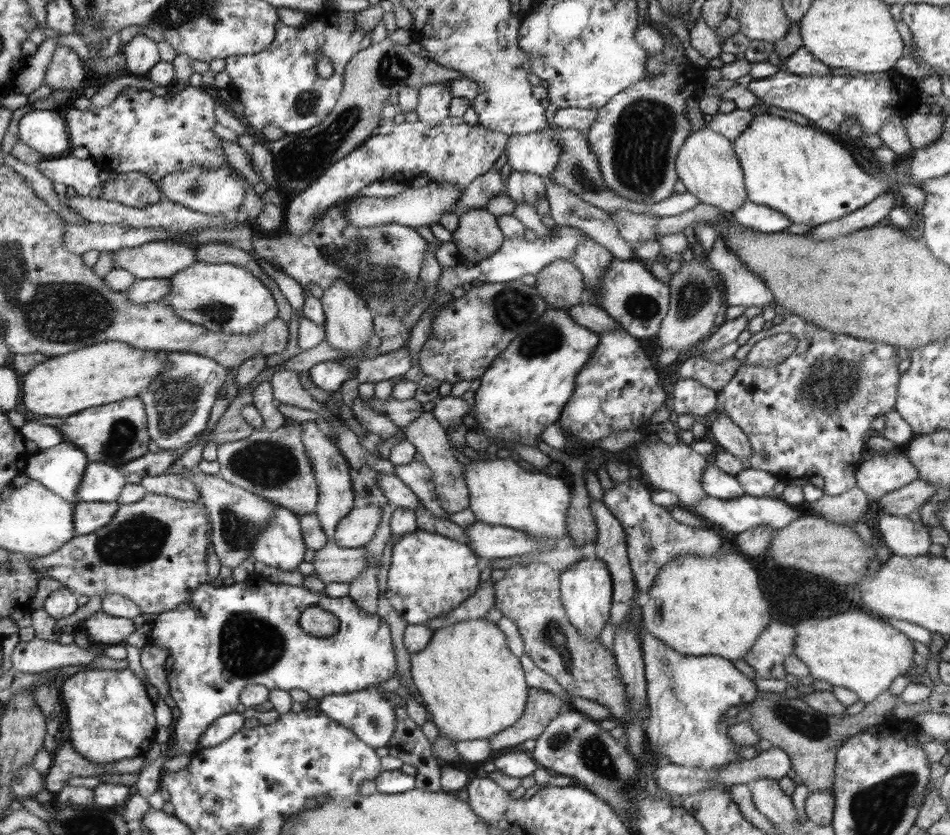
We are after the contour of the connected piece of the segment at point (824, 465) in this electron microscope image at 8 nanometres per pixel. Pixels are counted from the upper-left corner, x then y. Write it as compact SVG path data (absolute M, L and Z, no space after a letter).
M790 314L782 324L753 334L735 352L735 357L743 361L756 342L781 332L789 332L798 338L795 352L787 363L764 368L742 362L730 382L717 391L717 410L724 411L747 434L752 447L752 455L748 459L750 469L766 471L781 479L822 476L825 479L824 493L840 496L857 486L855 474L863 457L868 455L865 440L874 432L872 420L895 408L901 375L898 348L880 342L856 340L846 334L834 334Z

